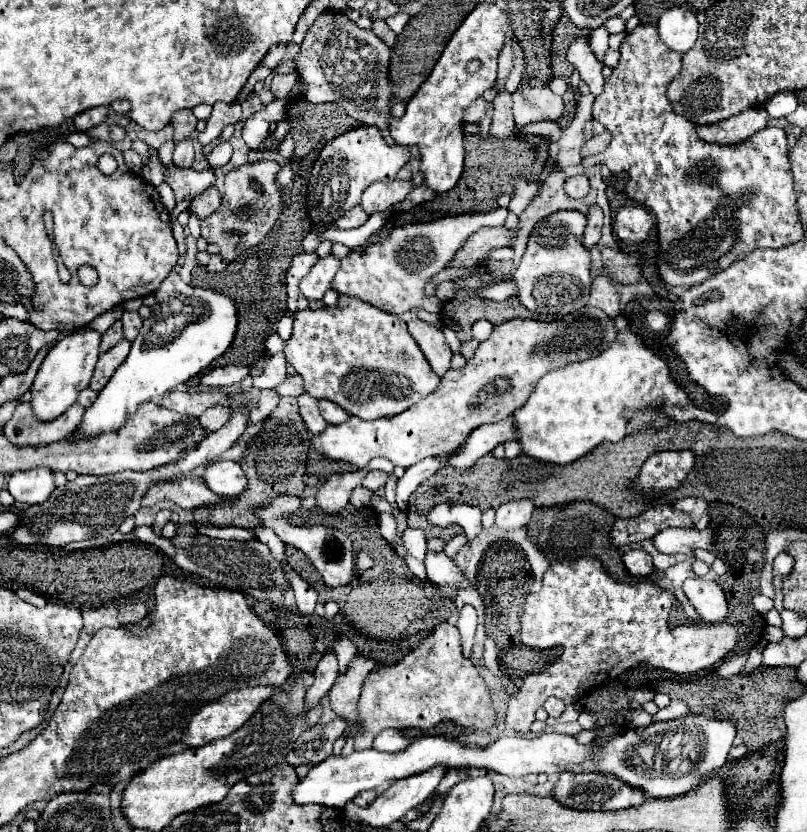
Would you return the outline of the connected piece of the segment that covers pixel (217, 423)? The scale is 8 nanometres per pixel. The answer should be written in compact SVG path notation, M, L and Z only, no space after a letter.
M220 406L220 408L208 408L200 416L200 426L204 428L204 432L214 432L214 430L222 428L228 422L230 414L232 414L232 410L224 408L224 406Z

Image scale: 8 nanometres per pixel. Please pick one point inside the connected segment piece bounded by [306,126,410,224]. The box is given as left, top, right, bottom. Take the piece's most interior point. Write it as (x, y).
(353, 160)

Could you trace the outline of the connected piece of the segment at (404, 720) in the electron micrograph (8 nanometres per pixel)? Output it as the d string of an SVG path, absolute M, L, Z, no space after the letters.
M448 622L438 624L436 630L428 638L424 638L412 652L408 652L400 662L384 664L378 672L372 672L364 684L364 690L362 690L362 696L358 702L358 710L360 710L360 720L362 720L364 732L354 736L354 750L370 748L374 738L386 728L424 730L434 728L444 720L450 720L464 728L488 730L494 726L494 720L496 720L488 686L486 686L484 678L478 674L478 670L472 666L472 662L462 656L458 628Z

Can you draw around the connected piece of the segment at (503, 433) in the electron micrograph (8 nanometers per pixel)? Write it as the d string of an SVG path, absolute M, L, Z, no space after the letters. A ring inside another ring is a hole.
M508 416L502 422L496 424L484 424L482 428L476 428L468 438L466 444L462 446L462 450L452 456L446 464L454 466L458 470L466 470L470 468L478 458L490 454L498 444L506 444L510 440L516 440L516 432L514 432L514 418Z

